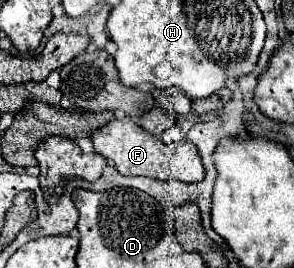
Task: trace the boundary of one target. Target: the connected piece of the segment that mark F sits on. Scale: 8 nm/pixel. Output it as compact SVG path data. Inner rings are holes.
M118 118L108 122L94 132L94 150L104 158L112 160L120 174L124 176L148 176L160 180L182 180L182 182L200 182L204 178L204 166L194 144L164 144L158 136L148 134L144 128L136 126L130 118Z

